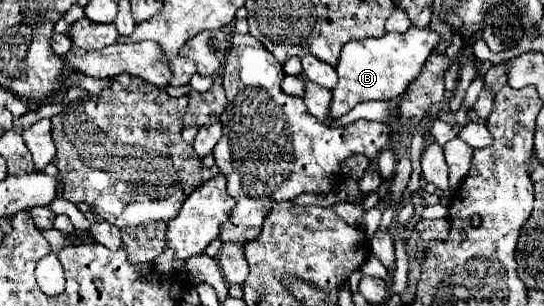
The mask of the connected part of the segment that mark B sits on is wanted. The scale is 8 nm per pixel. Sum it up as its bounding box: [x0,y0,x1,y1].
[329,27,441,119]

